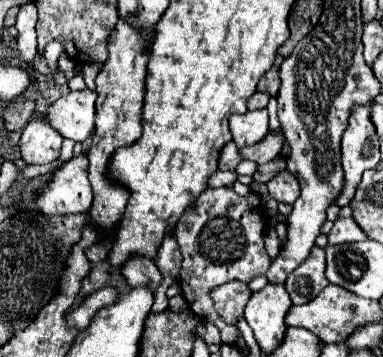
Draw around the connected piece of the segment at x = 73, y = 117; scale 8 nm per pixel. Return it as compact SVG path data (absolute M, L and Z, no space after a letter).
M85 88L81 92L69 92L57 102L49 104L43 118L51 122L63 138L73 142L85 142L95 130L95 100L97 92Z

